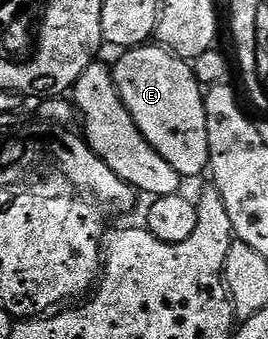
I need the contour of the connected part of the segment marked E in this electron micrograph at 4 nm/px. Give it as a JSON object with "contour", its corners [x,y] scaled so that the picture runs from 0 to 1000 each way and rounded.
{"contour":[[[586,127],[515,133],[504,145],[463,147],[448,159],[437,192],[418,195],[422,242],[451,298],[489,327],[526,395],[653,493],[679,528],[735,522],[780,493],[780,413],[772,410],[772,339],[765,336],[765,274],[757,254],[735,239],[709,183],[679,180],[649,156]]]}

